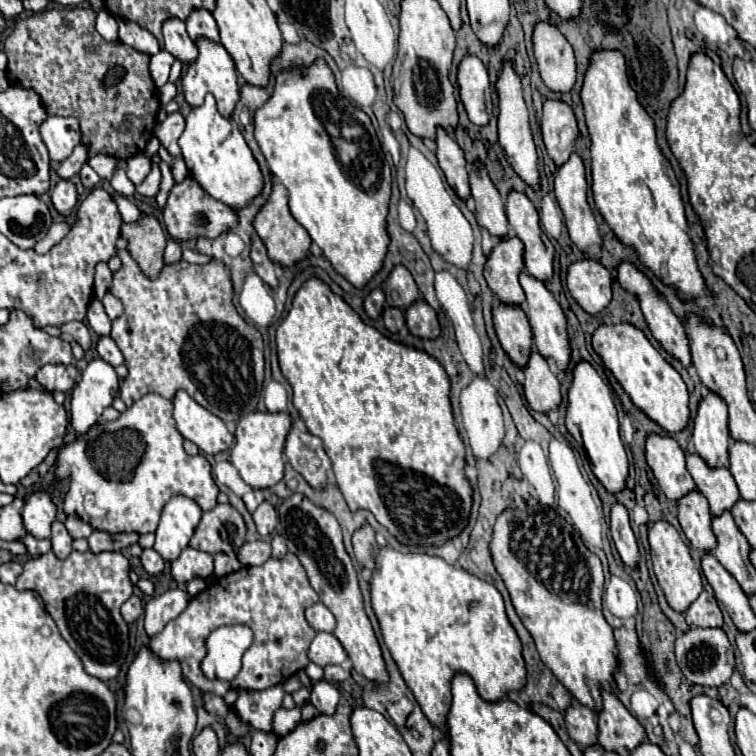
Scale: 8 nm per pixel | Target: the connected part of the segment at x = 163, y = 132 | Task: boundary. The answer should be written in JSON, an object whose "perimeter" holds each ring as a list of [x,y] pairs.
{"perimeter":[[[171,113],[163,123],[159,123],[155,127],[155,135],[159,137],[159,141],[163,143],[163,147],[173,155],[173,157],[181,157],[181,149],[177,145],[181,133],[185,129],[185,119],[181,113]]]}

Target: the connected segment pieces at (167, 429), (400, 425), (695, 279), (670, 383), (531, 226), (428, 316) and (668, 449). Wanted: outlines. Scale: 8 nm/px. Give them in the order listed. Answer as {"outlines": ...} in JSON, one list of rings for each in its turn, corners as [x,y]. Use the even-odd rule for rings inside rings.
{"outlines":[[[[147,393],[127,407],[117,421],[101,421],[89,433],[79,435],[71,445],[61,447],[57,475],[71,479],[63,503],[65,513],[77,513],[81,519],[89,519],[93,529],[107,533],[155,531],[161,509],[173,495],[195,499],[203,511],[213,509],[219,495],[211,479],[209,461],[203,455],[191,457],[183,451],[183,435],[177,431],[173,419],[173,403],[157,393]],[[133,435],[141,437],[145,449],[137,465],[119,479],[125,473],[125,465],[133,465]]],[[[309,279],[295,293],[291,311],[277,327],[277,355],[281,373],[293,387],[293,405],[309,433],[323,441],[349,509],[371,511],[401,545],[439,547],[459,539],[469,523],[473,489],[465,477],[465,445],[453,419],[451,381],[445,369],[427,353],[393,343],[365,325],[319,279]]],[[[599,49],[591,53],[583,77],[581,101],[591,137],[591,189],[595,207],[615,235],[625,245],[637,249],[643,265],[663,283],[677,287],[683,297],[709,297],[711,293],[705,289],[693,255],[693,243],[687,235],[679,183],[671,163],[657,145],[655,123],[629,83],[623,51]]],[[[601,325],[593,333],[593,349],[601,355],[605,367],[615,375],[615,379],[623,385],[631,401],[643,409],[655,423],[659,423],[667,433],[681,431],[689,419],[689,395],[685,381],[675,371],[671,363],[663,359],[663,355],[651,345],[645,333],[631,325]]],[[[511,191],[507,195],[507,219],[513,229],[513,233],[523,241],[525,251],[525,269],[529,275],[549,281],[553,275],[553,255],[555,249],[551,241],[547,241],[541,225],[539,225],[539,215],[535,205],[527,199],[525,193]]],[[[425,301],[413,303],[405,311],[405,319],[407,319],[409,331],[415,337],[421,337],[421,339],[437,339],[441,335],[437,313],[433,309],[429,309],[429,305],[425,305]]],[[[657,433],[647,435],[645,459],[659,487],[671,501],[677,501],[695,489],[693,479],[685,467],[685,453],[673,437]]]]}

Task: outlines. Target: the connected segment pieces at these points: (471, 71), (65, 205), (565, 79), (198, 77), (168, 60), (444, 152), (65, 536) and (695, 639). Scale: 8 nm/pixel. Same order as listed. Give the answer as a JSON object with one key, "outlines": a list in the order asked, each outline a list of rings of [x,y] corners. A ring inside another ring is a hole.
{"outlines":[[[[465,55],[457,67],[457,85],[461,103],[475,125],[487,125],[487,99],[485,93],[489,89],[489,75],[483,61],[477,55]]],[[[61,179],[61,181],[55,185],[53,193],[51,193],[51,201],[53,201],[57,213],[67,219],[78,202],[78,193],[75,191],[75,185],[73,185],[71,181],[63,181],[63,179]]],[[[549,21],[535,23],[533,51],[543,83],[551,91],[567,93],[575,85],[575,55],[563,33]]],[[[201,39],[197,43],[199,47],[199,57],[193,65],[187,67],[187,73],[183,75],[181,79],[181,85],[183,85],[183,93],[185,93],[185,99],[191,107],[201,107],[203,105],[203,99],[207,93],[211,93],[217,101],[217,109],[221,109],[221,115],[225,119],[231,119],[237,103],[239,103],[239,77],[237,77],[237,67],[235,67],[235,61],[233,57],[229,57],[229,53],[225,51],[223,45],[217,45],[217,43],[211,43],[211,41],[205,41]]],[[[161,49],[157,55],[151,55],[151,77],[157,87],[163,87],[169,81],[169,71],[173,65],[175,57]]],[[[437,127],[437,161],[439,167],[443,169],[447,183],[453,187],[453,191],[461,197],[467,199],[469,197],[469,181],[467,181],[467,167],[465,167],[465,157],[461,147],[455,143],[453,135],[447,133],[443,127]]],[[[61,521],[53,523],[51,541],[53,541],[53,553],[57,553],[57,557],[67,557],[71,553],[71,541],[73,539],[71,539],[65,523],[61,523]]],[[[691,627],[687,633],[679,633],[675,641],[675,657],[681,673],[687,681],[703,685],[703,687],[721,687],[729,681],[735,669],[733,647],[723,629],[697,629]]]]}

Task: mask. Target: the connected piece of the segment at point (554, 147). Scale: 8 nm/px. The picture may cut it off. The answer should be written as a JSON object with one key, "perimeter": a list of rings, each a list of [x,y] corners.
{"perimeter":[[[547,99],[541,111],[541,131],[549,157],[555,165],[563,165],[573,151],[573,141],[577,135],[577,119],[573,109],[565,101]]]}

